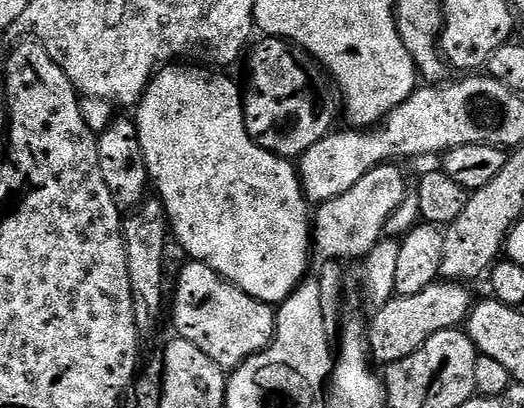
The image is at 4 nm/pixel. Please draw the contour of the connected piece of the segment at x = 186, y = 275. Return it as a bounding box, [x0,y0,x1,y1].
[171,260,277,369]

